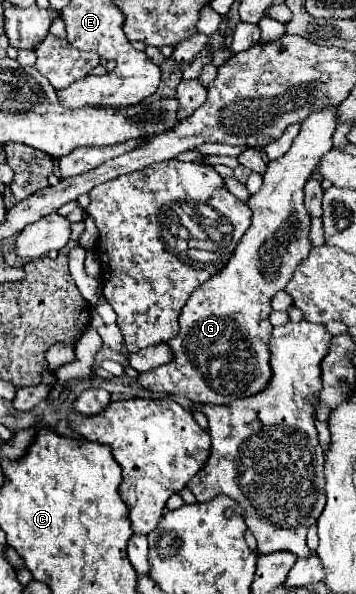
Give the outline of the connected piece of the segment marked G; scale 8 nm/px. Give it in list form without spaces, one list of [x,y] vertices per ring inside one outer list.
[[[329,106],[321,112],[313,112],[311,118],[307,118],[301,124],[301,132],[293,140],[289,152],[277,160],[267,162],[267,172],[263,174],[263,186],[247,202],[247,206],[253,212],[251,226],[239,240],[239,246],[235,248],[235,254],[231,254],[227,266],[223,266],[223,270],[219,270],[215,276],[211,276],[211,280],[203,282],[203,286],[199,286],[199,290],[191,294],[179,316],[179,334],[175,338],[169,338],[169,342],[165,342],[173,352],[173,362],[153,368],[151,372],[141,372],[137,382],[143,388],[157,394],[181,394],[193,402],[231,404],[233,400],[257,394],[267,386],[271,378],[271,366],[269,366],[271,354],[267,344],[271,334],[271,324],[269,324],[271,298],[277,292],[285,290],[297,264],[301,264],[309,256],[311,244],[307,234],[309,234],[311,216],[303,206],[303,186],[309,180],[311,172],[317,168],[321,156],[331,150],[331,136],[337,128],[335,116],[337,116],[335,106]]]

